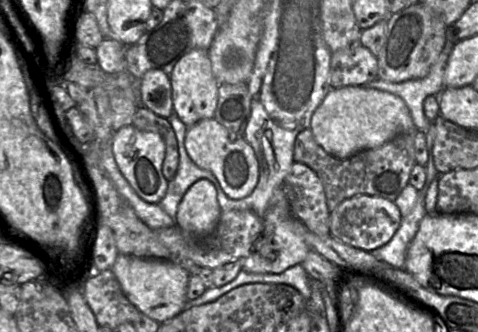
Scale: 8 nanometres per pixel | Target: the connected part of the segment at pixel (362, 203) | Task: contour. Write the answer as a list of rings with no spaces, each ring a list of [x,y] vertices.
[[[368,195],[347,198],[329,213],[330,235],[347,245],[366,251],[385,245],[399,228],[402,218],[394,202]]]

